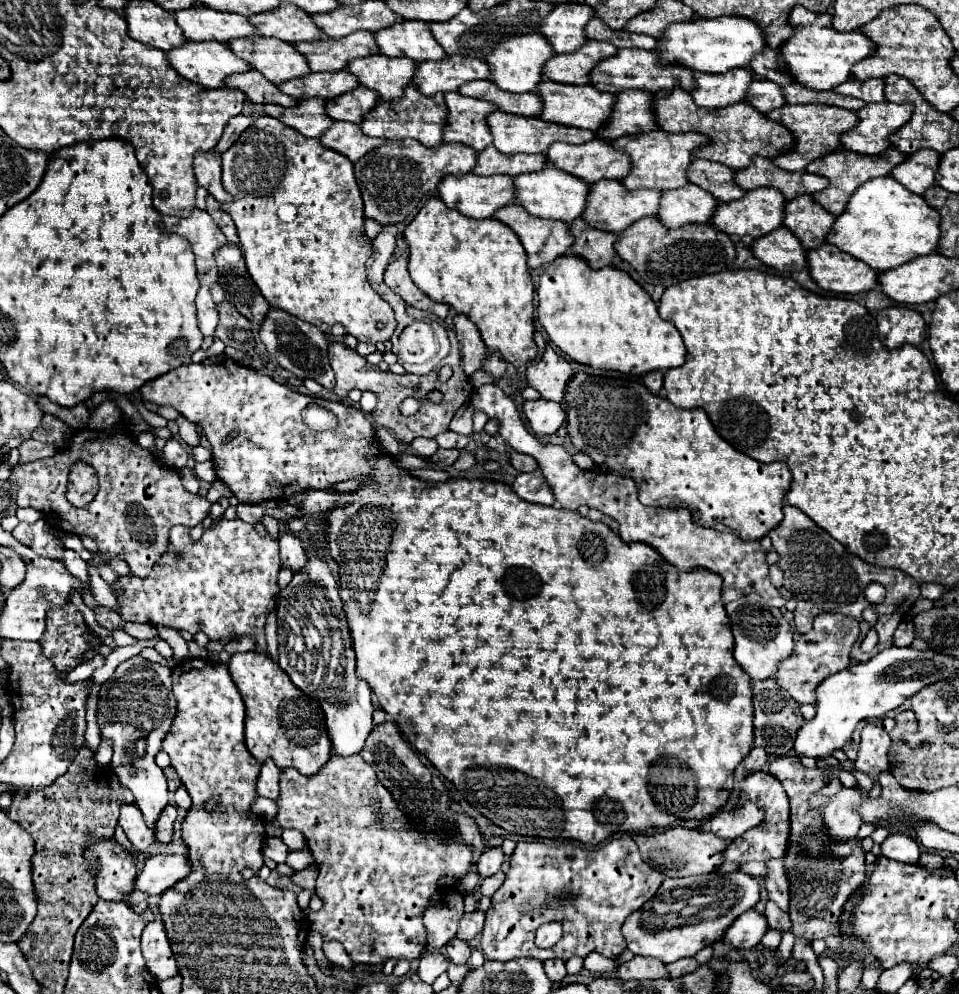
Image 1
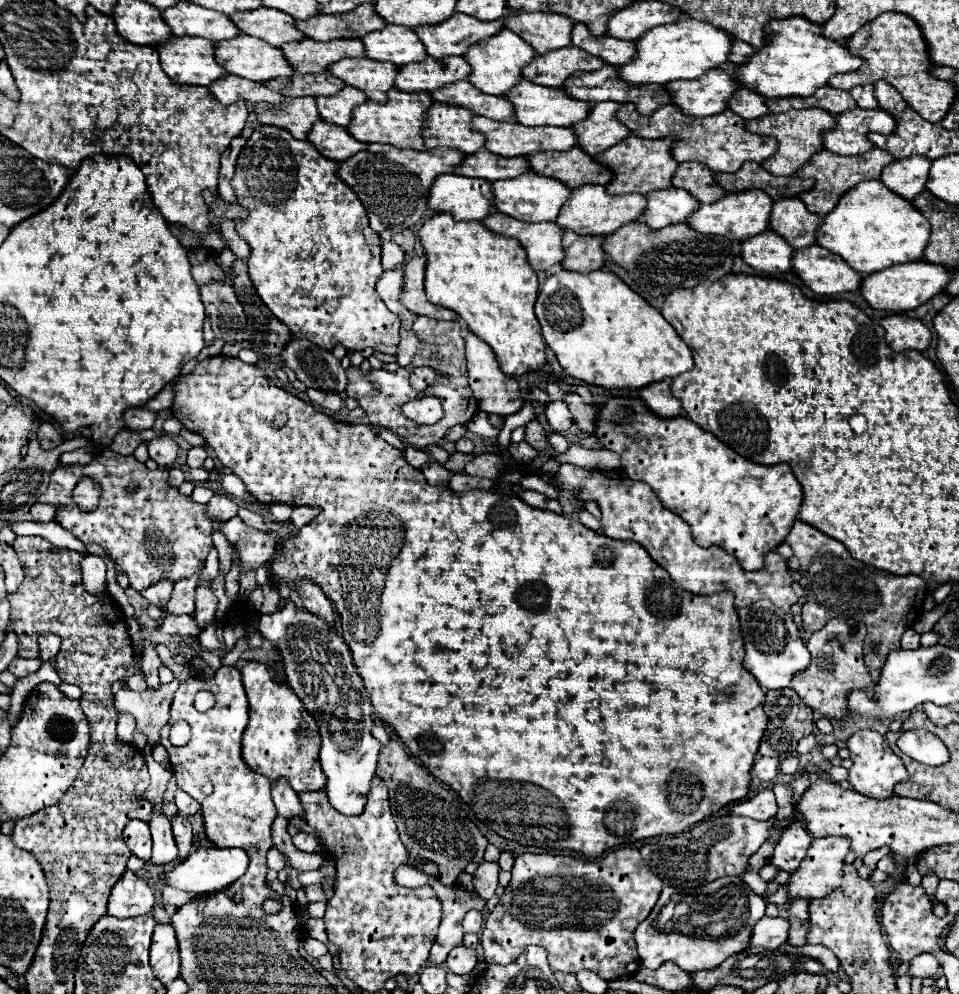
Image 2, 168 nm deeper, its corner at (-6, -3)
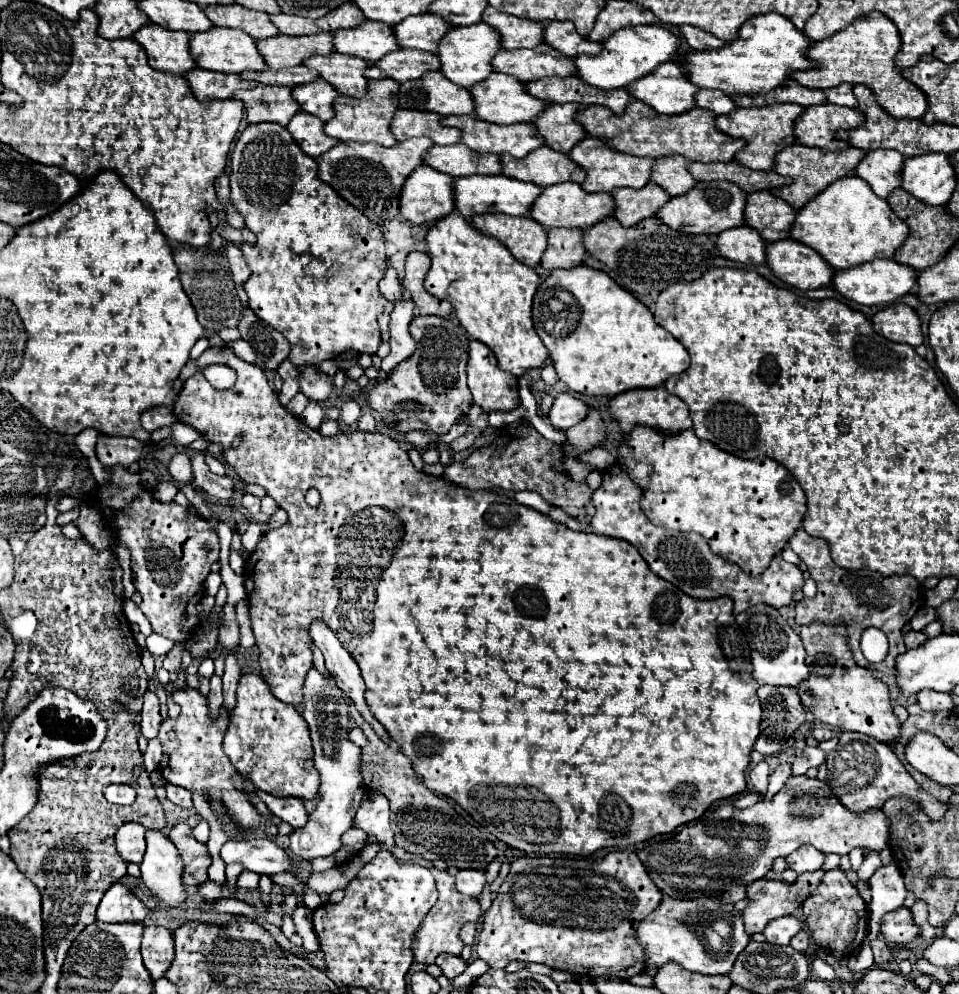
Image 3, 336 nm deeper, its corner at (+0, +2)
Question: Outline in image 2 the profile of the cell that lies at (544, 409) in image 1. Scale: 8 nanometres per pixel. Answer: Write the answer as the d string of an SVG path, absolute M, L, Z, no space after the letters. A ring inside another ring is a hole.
M550 402L548 406L546 406L546 422L548 422L548 426L550 426L550 430L554 430L554 432L564 432L564 430L568 430L570 426L572 426L572 414L570 414L570 410L568 410L568 404L564 404L564 402Z

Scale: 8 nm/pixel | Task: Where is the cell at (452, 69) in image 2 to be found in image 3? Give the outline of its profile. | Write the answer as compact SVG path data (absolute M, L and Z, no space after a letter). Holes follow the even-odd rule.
M400 49L400 51L388 53L384 59L376 61L376 63L370 63L370 67L364 75L368 75L368 79L396 79L398 83L406 83L406 81L420 79L422 75L426 75L430 71L440 71L440 57L436 53L426 53L426 51L416 51L416 49Z

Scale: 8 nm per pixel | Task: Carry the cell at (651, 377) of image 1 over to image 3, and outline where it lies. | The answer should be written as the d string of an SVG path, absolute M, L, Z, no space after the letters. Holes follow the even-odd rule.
M658 385L658 387L652 387L652 389L630 389L630 391L624 391L624 393L616 395L610 401L610 413L614 415L614 419L618 419L622 433L632 431L632 427L636 423L652 425L652 427L668 431L668 433L684 431L684 429L688 429L692 425L686 403L680 401L676 395L670 395L664 389L664 385Z

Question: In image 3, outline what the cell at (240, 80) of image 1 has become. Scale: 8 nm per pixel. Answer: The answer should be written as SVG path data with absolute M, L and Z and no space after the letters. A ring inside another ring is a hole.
M196 67L192 75L186 75L190 81L190 89L200 101L212 101L212 99L228 99L238 89L254 89L254 81L244 81L238 75L220 75L214 71L204 71Z

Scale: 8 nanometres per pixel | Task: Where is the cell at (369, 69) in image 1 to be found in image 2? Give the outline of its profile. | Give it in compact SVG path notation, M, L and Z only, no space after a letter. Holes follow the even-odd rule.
M342 58L334 62L328 72L344 84L362 90L372 102L386 102L386 92L394 86L398 68L390 62L376 62L370 58Z

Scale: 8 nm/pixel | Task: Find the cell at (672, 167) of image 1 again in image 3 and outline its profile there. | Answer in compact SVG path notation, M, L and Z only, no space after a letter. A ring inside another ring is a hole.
M586 137L584 141L580 141L572 149L570 159L574 163L578 163L588 173L586 181L582 183L584 191L588 191L588 193L612 191L612 189L618 189L618 187L640 189L640 187L650 183L652 163L654 163L654 159L648 159L648 157L636 157L636 155L628 155L628 153L616 151L608 143L604 143L604 139L600 139L600 137Z

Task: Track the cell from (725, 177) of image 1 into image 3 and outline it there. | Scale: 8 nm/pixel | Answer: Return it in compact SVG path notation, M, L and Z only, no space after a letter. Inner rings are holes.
M668 155L664 159L656 159L650 181L658 183L672 197L686 195L686 191L696 185L696 179L688 171L688 161L682 155Z

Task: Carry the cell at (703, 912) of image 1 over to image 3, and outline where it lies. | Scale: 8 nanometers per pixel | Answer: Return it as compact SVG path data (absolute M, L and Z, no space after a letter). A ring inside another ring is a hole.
M664 895L660 905L640 921L636 939L644 949L646 963L664 965L676 961L688 971L704 975L726 975L736 961L736 955L748 945L750 935L744 929L742 913L732 901L718 897L696 897L696 899L674 899Z

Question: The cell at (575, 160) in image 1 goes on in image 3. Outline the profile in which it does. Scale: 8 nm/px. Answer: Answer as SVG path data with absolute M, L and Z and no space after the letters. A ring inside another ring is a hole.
M540 147L528 153L524 159L516 159L512 155L502 155L502 173L520 181L530 181L540 187L576 181L584 183L586 173L580 165L576 165L566 153L554 151L552 147Z

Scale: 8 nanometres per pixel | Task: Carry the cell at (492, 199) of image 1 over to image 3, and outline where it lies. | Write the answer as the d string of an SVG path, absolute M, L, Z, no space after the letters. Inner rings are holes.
M416 167L412 175L408 177L408 183L404 183L404 195L400 195L400 213L410 223L426 223L436 221L446 215L450 215L456 209L454 205L454 177L442 171L434 171L432 167Z

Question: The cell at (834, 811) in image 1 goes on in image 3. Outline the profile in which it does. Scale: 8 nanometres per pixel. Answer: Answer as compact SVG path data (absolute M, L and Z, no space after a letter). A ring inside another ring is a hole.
M818 869L818 871L812 871L812 873L798 875L798 879L794 883L784 883L784 881L776 881L776 879L758 879L754 883L750 883L748 885L748 897L752 899L752 903L744 909L746 931L750 935L758 933L758 931L762 931L766 927L766 923L770 919L794 913L804 903L804 899L822 883L822 877L824 877L824 871Z

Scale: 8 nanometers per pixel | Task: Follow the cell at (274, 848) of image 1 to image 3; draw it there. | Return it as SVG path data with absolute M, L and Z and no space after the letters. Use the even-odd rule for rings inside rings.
M240 839L226 841L222 847L222 861L226 865L240 863L244 869L254 873L276 875L290 871L290 857L272 839Z

